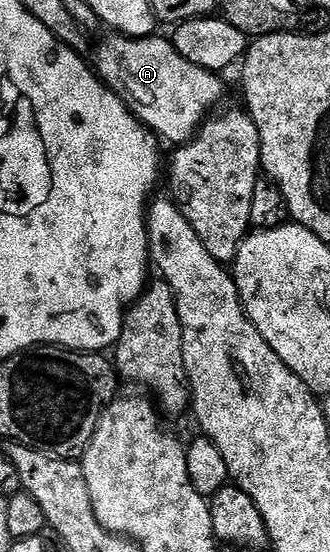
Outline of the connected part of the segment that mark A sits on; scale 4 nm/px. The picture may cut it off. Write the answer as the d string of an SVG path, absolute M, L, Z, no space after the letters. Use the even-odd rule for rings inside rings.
M108 34L96 48L94 68L100 79L123 98L129 112L172 146L187 144L224 96L224 84L213 69L189 66L175 43L163 40L160 34L142 38Z

